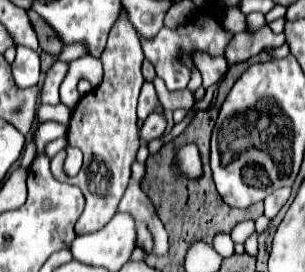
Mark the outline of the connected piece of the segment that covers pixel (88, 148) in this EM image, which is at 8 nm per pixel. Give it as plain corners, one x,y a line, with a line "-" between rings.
122,17
114,23
110,37
108,37
108,45
100,59
104,63
104,81
80,99
80,103
72,111
72,119
68,127
68,143
72,147
78,147
84,153
84,165
80,169
80,175
68,177
64,173
62,169
64,159
66,159
64,151
52,157
52,175
58,181
80,187
84,193
86,201
84,213
76,223
78,235
88,235
92,231
98,231
112,219
112,215
116,215
116,211
126,211
136,221
144,221
148,225
148,229
154,235
154,253
166,255
168,253
168,233
164,225
160,223
152,201
142,191
140,183
130,181
130,165
134,163
138,147
140,147
140,135
138,135
138,125
136,125
136,101
138,101
140,87
144,83
144,77
142,77
144,53
140,47
138,33
128,23
128,19

